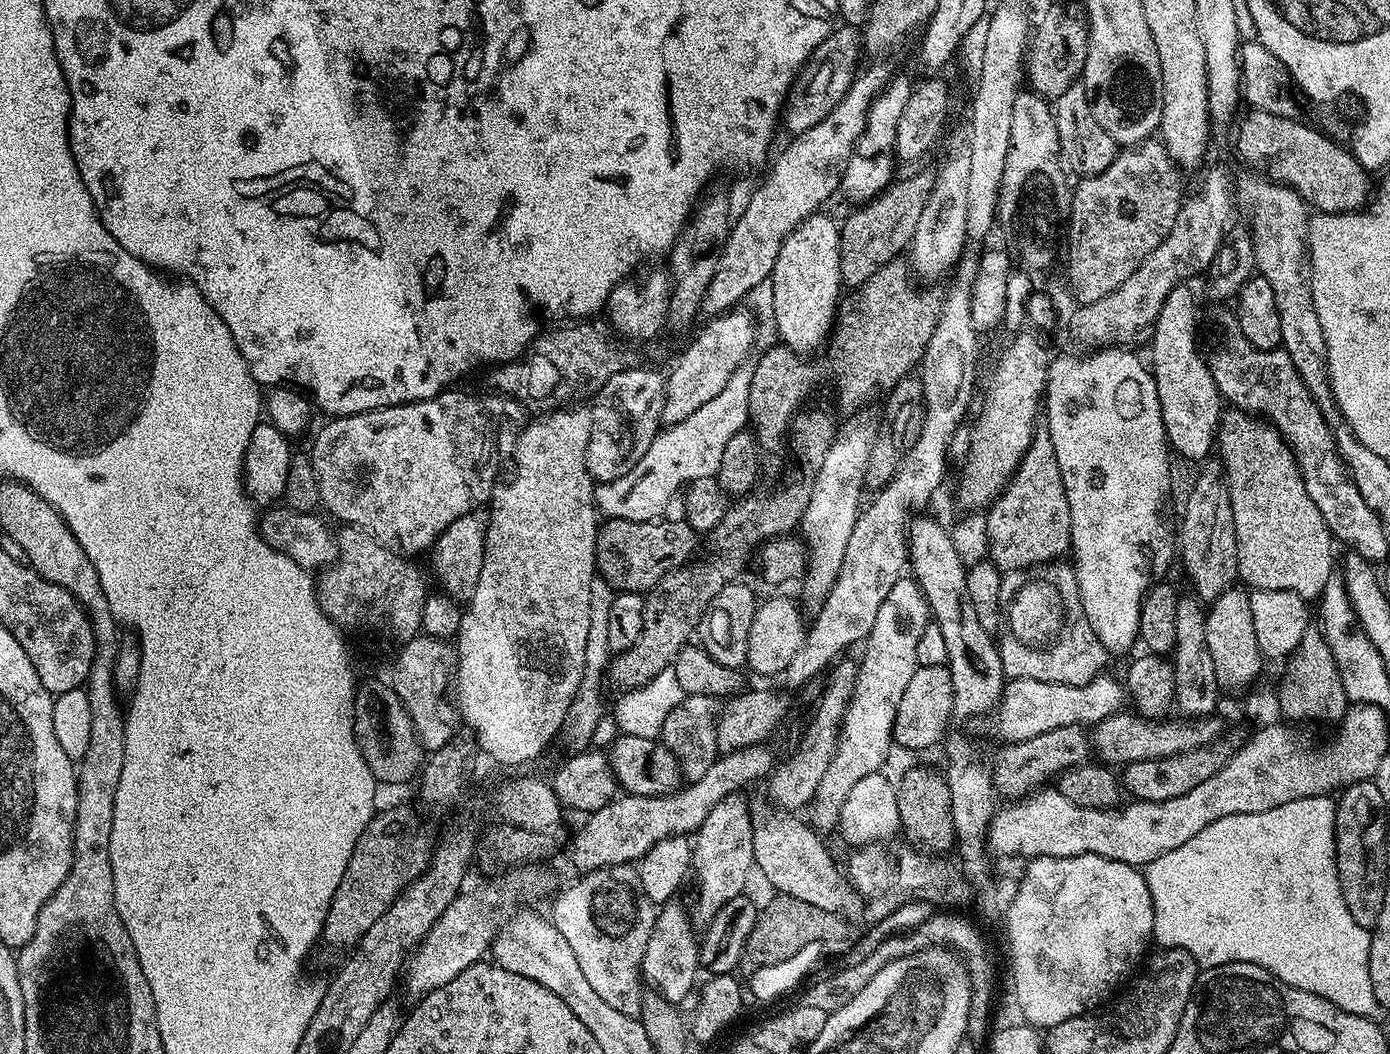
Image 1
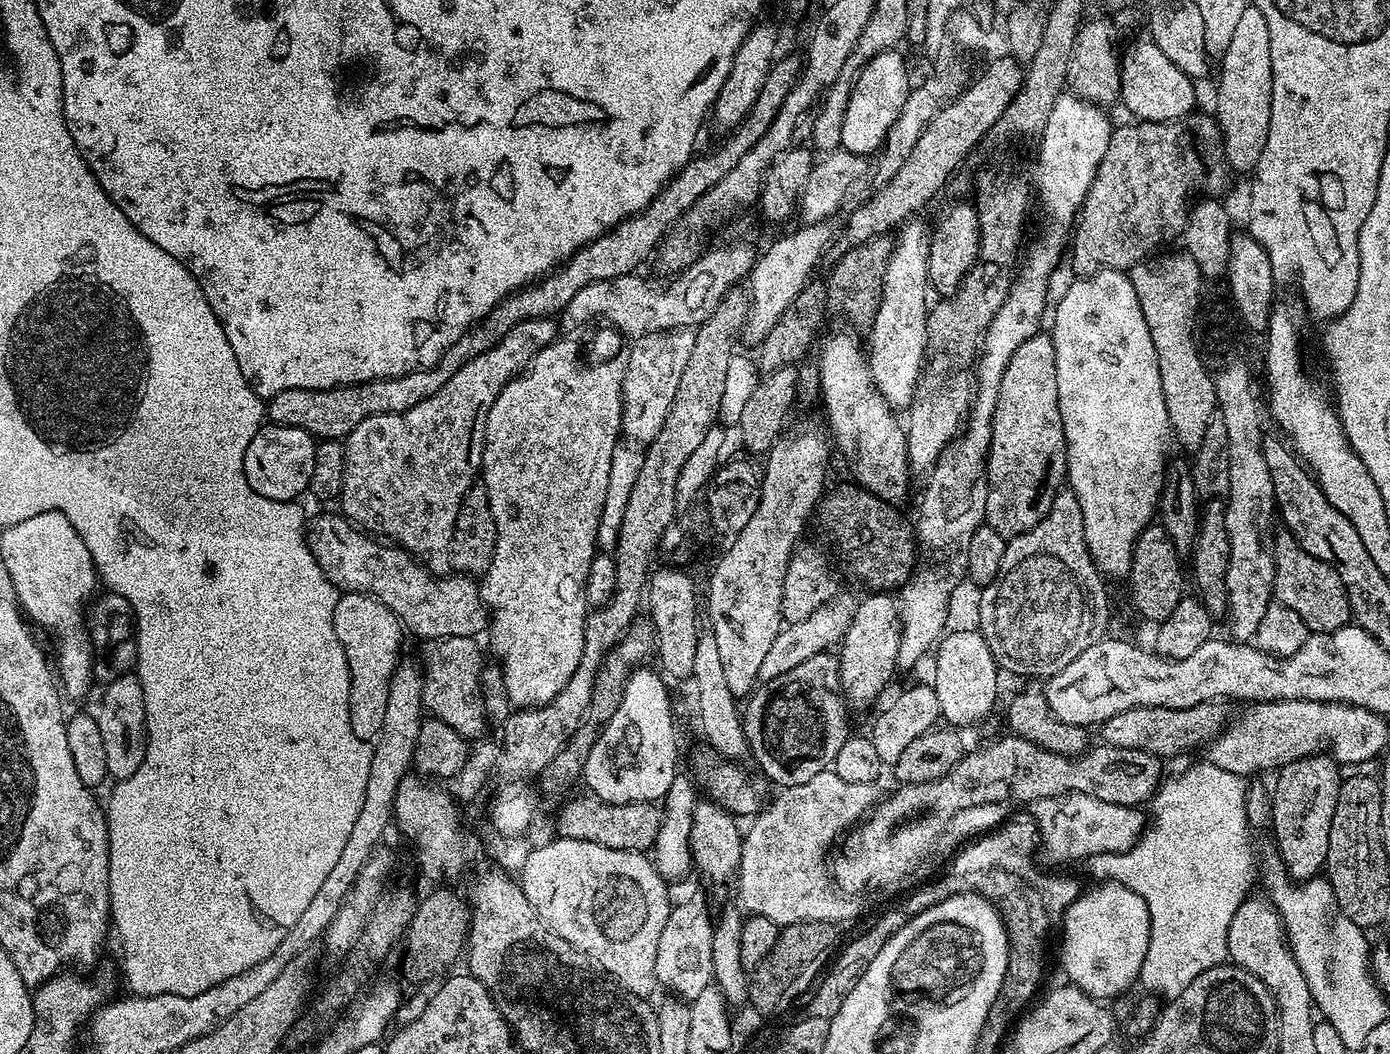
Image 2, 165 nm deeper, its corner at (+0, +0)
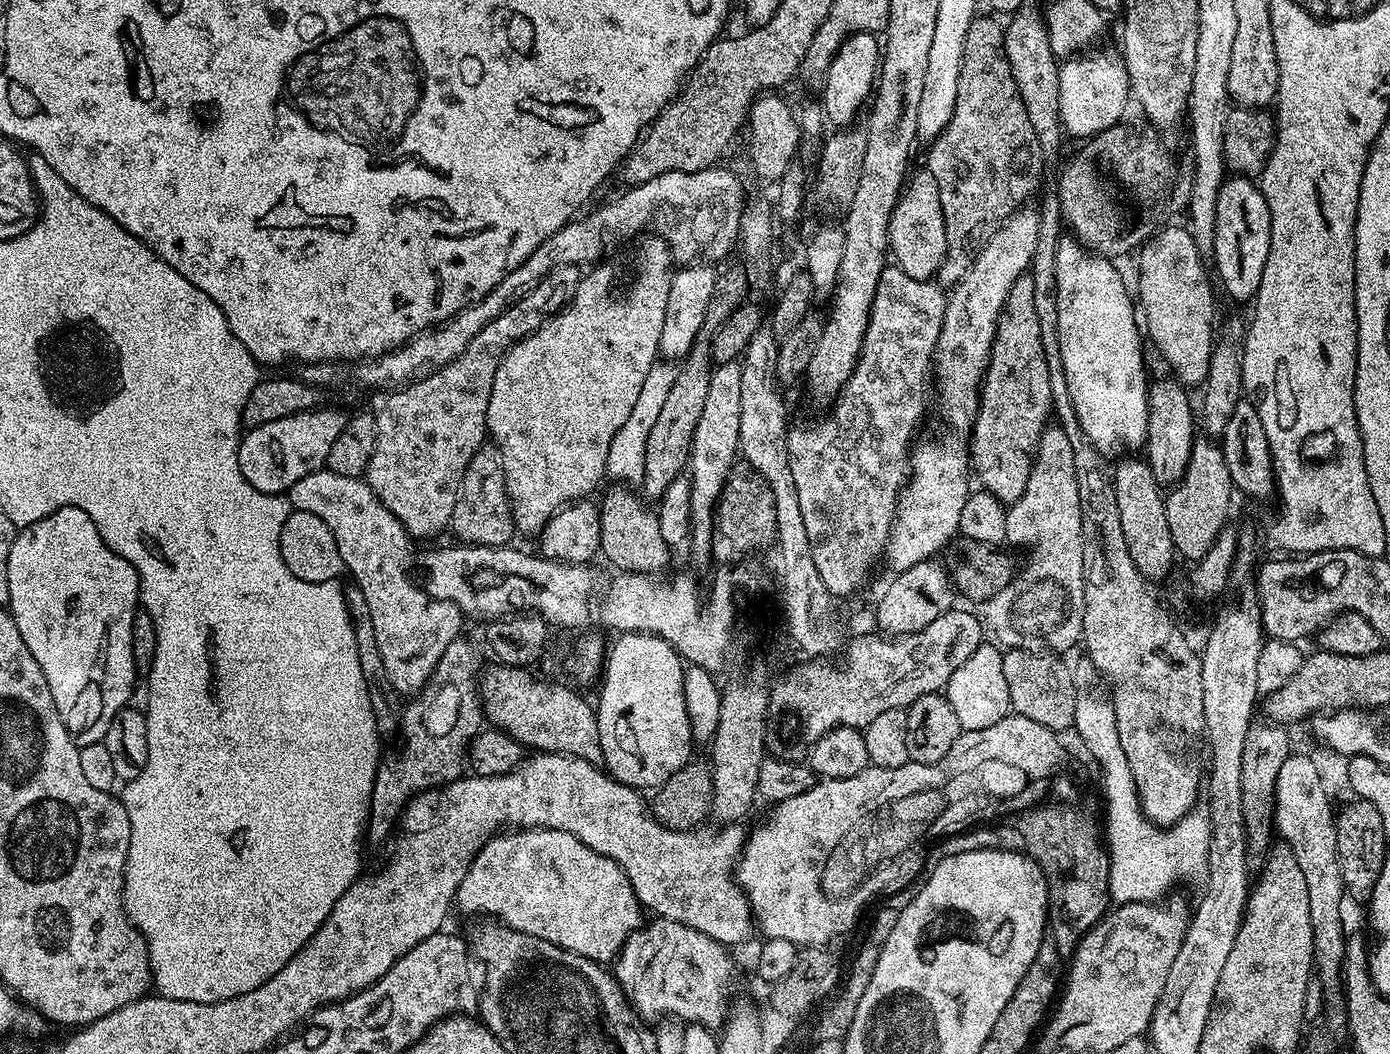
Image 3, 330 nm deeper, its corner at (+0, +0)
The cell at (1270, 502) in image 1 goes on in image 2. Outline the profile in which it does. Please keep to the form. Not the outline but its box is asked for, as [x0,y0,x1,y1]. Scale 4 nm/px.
[1270,530,1352,633]

